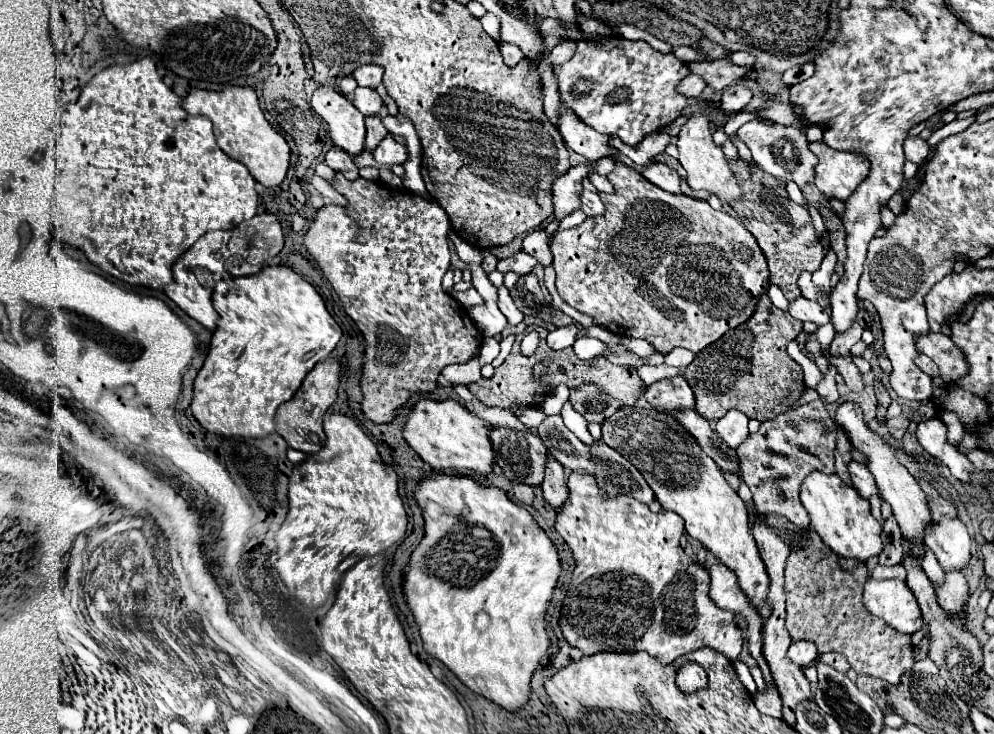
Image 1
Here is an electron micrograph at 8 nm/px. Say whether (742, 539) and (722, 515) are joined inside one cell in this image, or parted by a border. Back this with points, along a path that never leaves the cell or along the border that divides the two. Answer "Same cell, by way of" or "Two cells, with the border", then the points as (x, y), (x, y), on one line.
Same cell, by way of (738, 539)

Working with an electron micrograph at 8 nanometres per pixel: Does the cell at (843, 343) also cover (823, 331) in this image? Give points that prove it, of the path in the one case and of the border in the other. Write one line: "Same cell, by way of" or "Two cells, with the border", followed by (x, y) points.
Two cells, with the border (829, 355), (829, 349), (832, 340), (834, 340), (834, 338), (836, 337), (836, 333)

